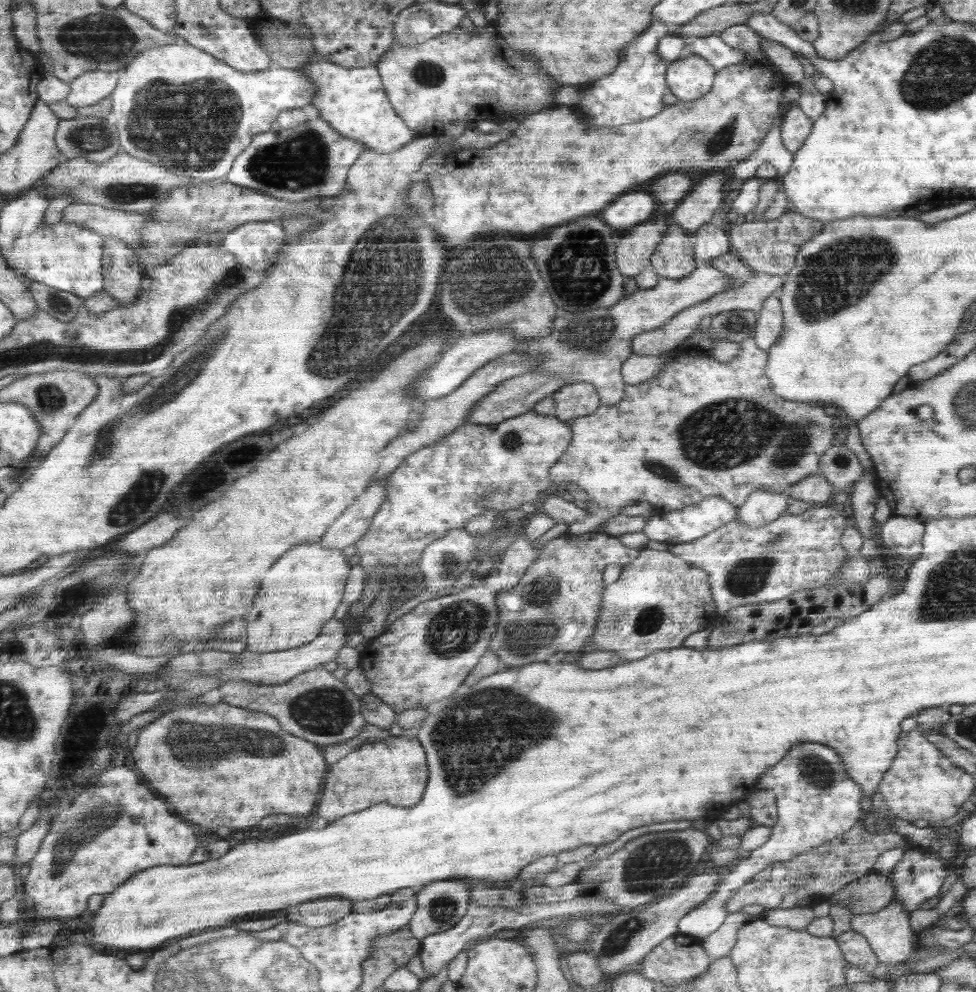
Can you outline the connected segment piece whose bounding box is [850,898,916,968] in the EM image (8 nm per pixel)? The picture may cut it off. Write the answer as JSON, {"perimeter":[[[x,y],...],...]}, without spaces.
{"perimeter":[[[896,898],[890,900],[890,904],[878,912],[858,912],[850,922],[850,930],[856,931],[868,941],[877,962],[885,964],[886,968],[899,967],[912,954],[912,941],[916,940],[916,933],[911,928],[910,914],[906,908],[902,908],[902,902]]]}

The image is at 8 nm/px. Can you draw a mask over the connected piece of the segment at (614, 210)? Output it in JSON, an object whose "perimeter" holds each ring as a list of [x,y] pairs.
{"perimeter":[[[646,186],[620,196],[620,200],[612,203],[610,208],[602,212],[602,220],[609,226],[621,228],[627,232],[630,228],[640,225],[650,218],[654,212],[654,196]]]}

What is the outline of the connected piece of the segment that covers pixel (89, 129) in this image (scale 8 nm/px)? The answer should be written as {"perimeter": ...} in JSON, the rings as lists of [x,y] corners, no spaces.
{"perimeter":[[[102,117],[62,119],[57,143],[65,159],[88,157],[106,163],[123,151],[118,128]]]}

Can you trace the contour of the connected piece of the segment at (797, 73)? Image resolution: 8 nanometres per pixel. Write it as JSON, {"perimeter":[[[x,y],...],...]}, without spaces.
{"perimeter":[[[762,37],[762,51],[779,71],[787,76],[793,84],[803,83],[805,76],[802,63],[794,51],[775,40]]]}

